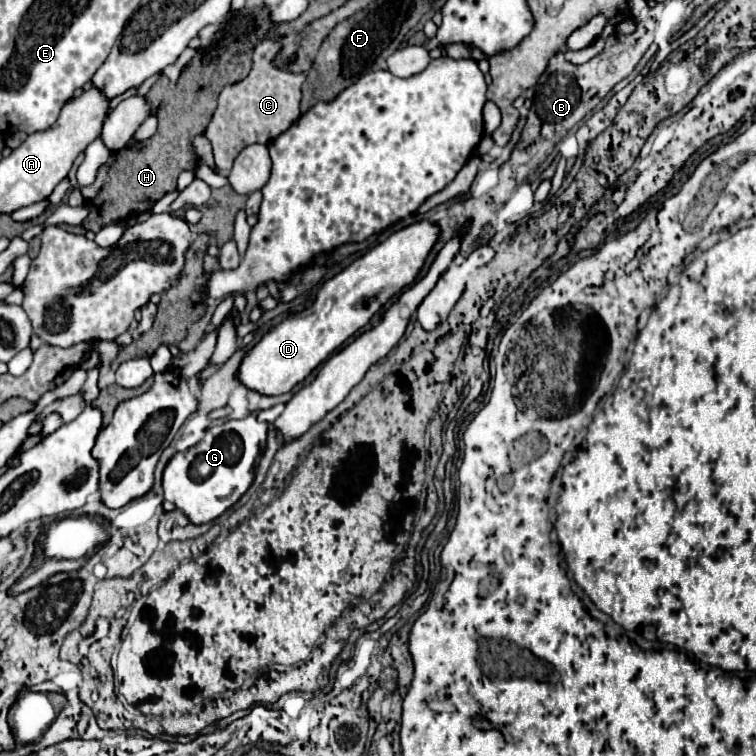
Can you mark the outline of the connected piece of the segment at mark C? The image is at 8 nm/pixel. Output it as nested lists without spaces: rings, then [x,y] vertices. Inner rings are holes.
[[[277,39],[263,41],[253,51],[253,69],[247,79],[223,87],[219,95],[219,107],[205,131],[205,137],[213,145],[215,165],[221,171],[229,171],[241,149],[253,143],[269,143],[283,131],[287,131],[301,115],[301,85],[305,75],[291,75],[273,67],[273,57],[279,51]]]

